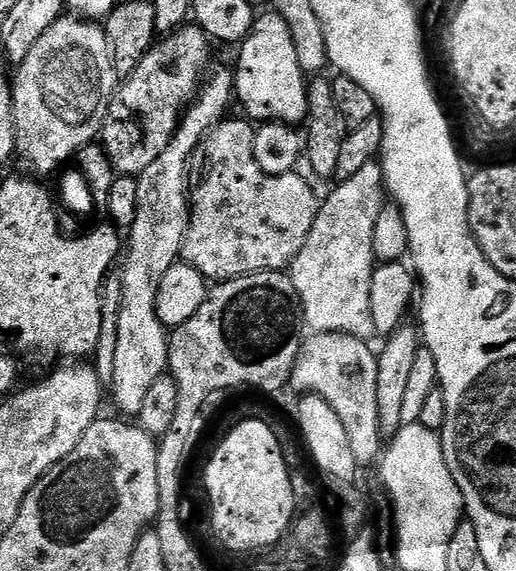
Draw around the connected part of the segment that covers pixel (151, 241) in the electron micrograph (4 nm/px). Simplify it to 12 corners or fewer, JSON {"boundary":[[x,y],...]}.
{"boundary":[[213,69],[166,152],[137,178],[110,387],[139,416],[168,368],[162,276],[188,227],[188,161],[229,113]]}

